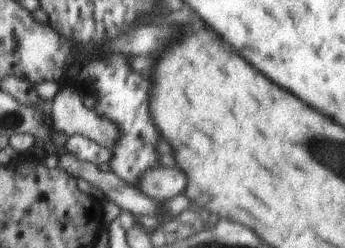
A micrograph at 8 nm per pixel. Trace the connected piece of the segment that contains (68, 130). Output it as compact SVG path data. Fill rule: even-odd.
M74 87L59 89L49 103L49 111L52 127L65 137L83 135L111 150L120 139L119 127L94 108L88 109Z

